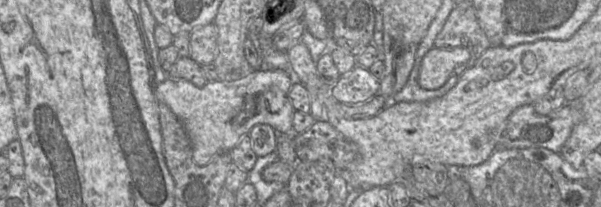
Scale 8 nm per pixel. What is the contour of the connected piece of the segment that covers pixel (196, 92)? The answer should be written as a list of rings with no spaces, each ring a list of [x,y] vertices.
[[[257,70],[242,80],[217,80],[201,88],[185,79],[168,78],[157,84],[155,95],[180,120],[191,141],[194,162],[204,166],[218,154],[230,152],[258,124],[268,124],[275,132],[293,133],[295,109],[288,96],[292,84],[285,70]]]

